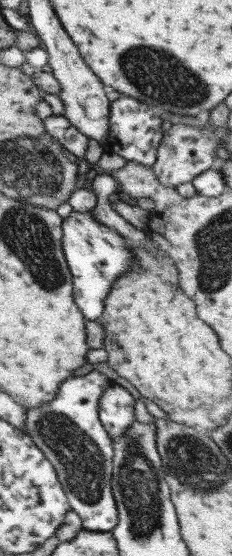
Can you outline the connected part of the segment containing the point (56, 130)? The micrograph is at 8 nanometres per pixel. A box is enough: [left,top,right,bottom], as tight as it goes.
[42,115,88,157]

